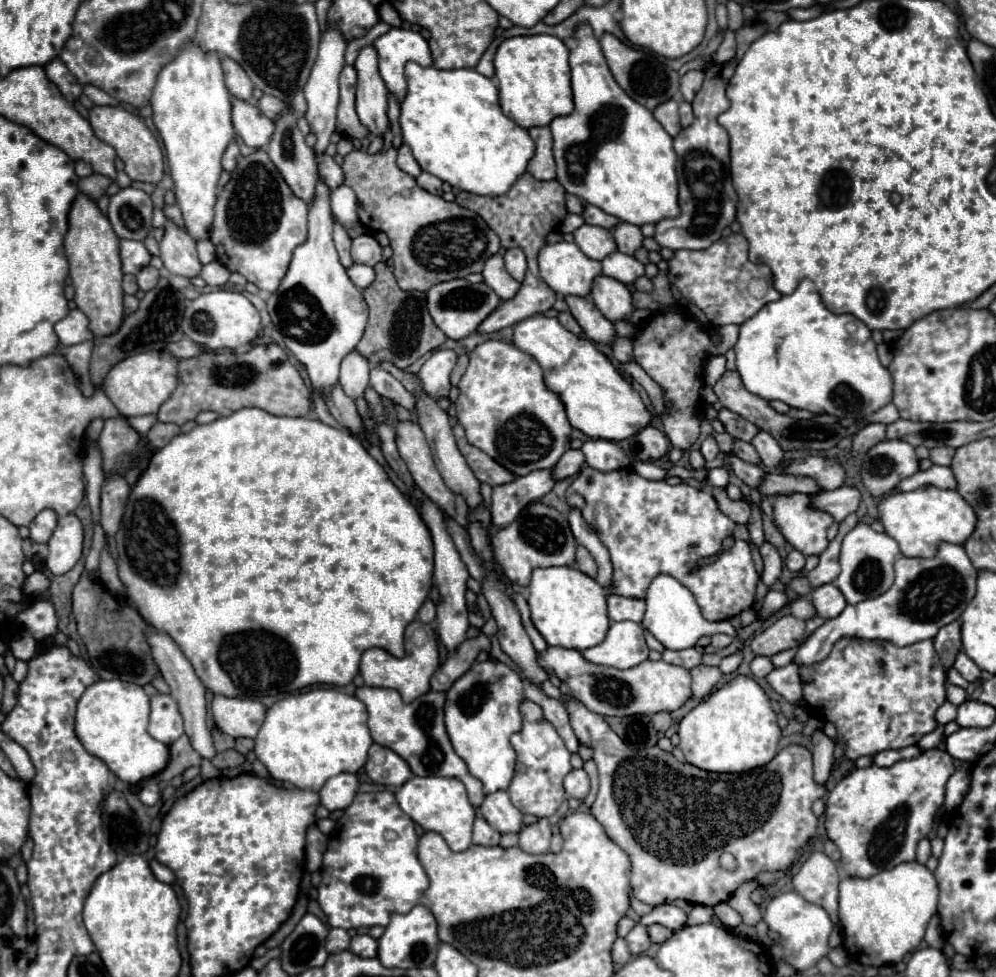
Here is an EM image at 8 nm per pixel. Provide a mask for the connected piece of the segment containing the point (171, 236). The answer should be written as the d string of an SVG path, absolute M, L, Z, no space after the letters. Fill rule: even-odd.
M168 221L168 225L164 227L164 237L160 241L160 259L170 273L188 279L196 277L202 269L196 253L196 241L174 221Z

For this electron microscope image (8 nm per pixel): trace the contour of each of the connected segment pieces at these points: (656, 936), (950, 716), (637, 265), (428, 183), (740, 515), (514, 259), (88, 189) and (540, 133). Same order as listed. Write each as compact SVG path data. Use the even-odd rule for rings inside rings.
M650 925L648 927L648 935L650 935L652 943L664 943L666 939L672 937L672 931L666 929L664 925Z
M945 701L945 703L936 711L935 719L938 724L946 725L950 721L955 720L956 715L957 707L949 701Z
M614 251L602 261L602 273L624 285L632 285L638 277L644 275L644 265L632 255Z
M420 173L420 177L416 179L418 185L426 191L430 191L432 195L442 195L442 181L430 173Z
M714 487L712 489L712 495L714 495L714 499L718 501L718 505L720 505L720 509L734 521L734 523L742 523L742 525L748 525L750 523L750 505L744 501L744 499L740 499L740 501L732 501L732 499L728 499L728 495L726 495L726 489L720 489L720 487Z
M518 247L506 249L506 253L504 253L504 263L506 263L508 273L510 273L516 281L522 281L524 273L526 273L526 257L524 257L522 249L518 249Z
M92 173L88 177L82 177L78 181L78 189L86 195L90 195L92 199L100 199L104 195L104 191L108 189L108 185L112 183L110 177L104 177L104 175L98 175L98 173Z
M530 127L528 133L536 143L536 151L534 151L534 157L528 161L526 171L536 179L544 179L544 181L556 179L550 127Z

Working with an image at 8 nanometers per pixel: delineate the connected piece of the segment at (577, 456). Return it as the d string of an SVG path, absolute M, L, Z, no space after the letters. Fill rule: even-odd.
M568 449L568 451L560 457L560 461L554 465L554 469L552 469L552 479L554 479L554 481L560 481L560 479L574 477L582 465L584 465L584 453L582 453L582 451Z

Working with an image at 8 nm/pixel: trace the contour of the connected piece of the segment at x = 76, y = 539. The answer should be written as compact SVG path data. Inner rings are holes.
M64 515L48 541L46 567L52 575L62 575L70 571L82 557L82 523L76 515Z

